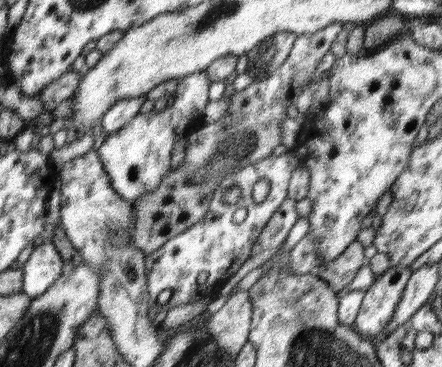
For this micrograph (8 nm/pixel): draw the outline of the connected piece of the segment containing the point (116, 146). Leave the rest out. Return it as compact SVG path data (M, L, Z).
M205 69L196 73L191 73L182 78L179 78L179 84L174 90L174 97L169 104L162 110L154 109L150 113L138 114L130 123L127 123L122 129L116 133L110 134L97 150L100 161L105 167L106 173L110 176L110 181L114 191L125 200L133 202L137 197L152 191L157 188L157 185L162 181L164 175L172 169L171 157L173 154L173 145L178 138L183 139L186 144L187 135L190 135L198 127L206 125L207 119L203 116L206 104L209 102L209 89L211 83L208 81Z

